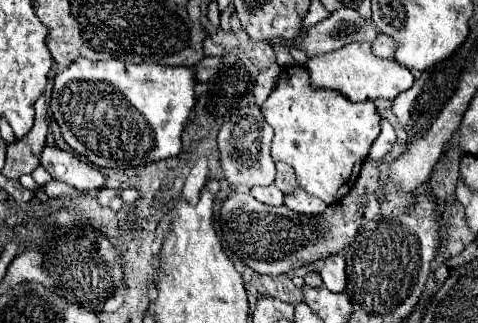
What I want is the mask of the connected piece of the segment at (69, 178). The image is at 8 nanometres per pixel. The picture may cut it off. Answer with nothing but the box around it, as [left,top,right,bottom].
[42,146,106,190]

